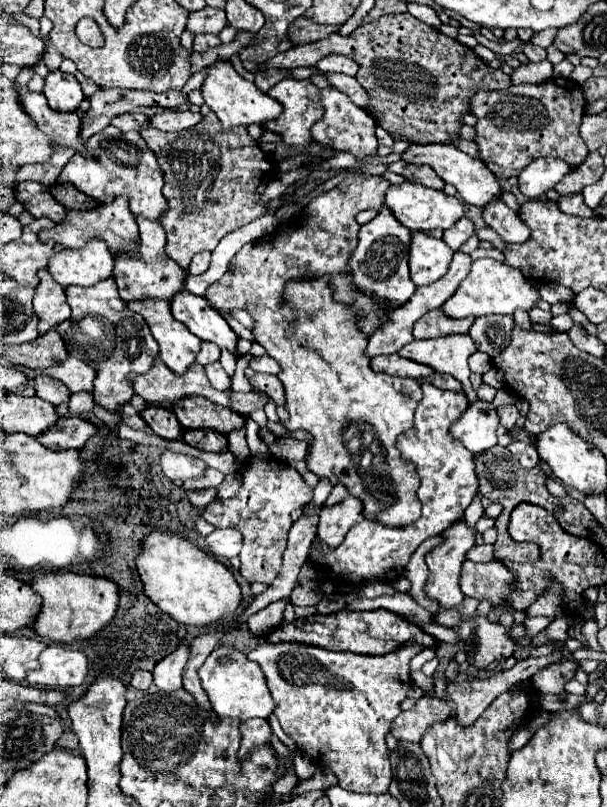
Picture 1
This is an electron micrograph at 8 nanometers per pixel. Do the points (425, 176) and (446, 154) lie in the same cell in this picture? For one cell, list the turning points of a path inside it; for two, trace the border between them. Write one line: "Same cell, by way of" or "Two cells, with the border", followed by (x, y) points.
Two cells, with the border (402, 160), (407, 163), (414, 163), (420, 166), (431, 167), (431, 169), (435, 170), (435, 173), (441, 179), (443, 179), (443, 181), (446, 184)

